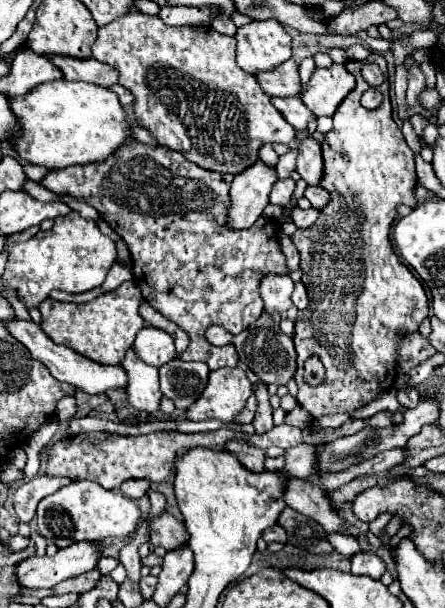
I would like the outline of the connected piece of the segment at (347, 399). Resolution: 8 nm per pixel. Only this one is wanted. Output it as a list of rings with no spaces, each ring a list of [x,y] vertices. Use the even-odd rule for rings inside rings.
[[[371,54],[363,62],[349,60],[345,68],[357,78],[357,86],[355,92],[351,92],[351,96],[347,96],[347,100],[343,100],[343,104],[337,108],[333,116],[333,128],[325,134],[325,140],[321,144],[325,166],[319,186],[329,192],[329,202],[319,210],[319,218],[311,228],[297,230],[291,236],[301,256],[301,282],[305,284],[309,296],[309,306],[297,314],[293,336],[299,354],[299,368],[295,372],[295,382],[299,386],[297,402],[313,418],[335,412],[353,412],[381,392],[381,382],[393,384],[393,378],[397,376],[395,346],[401,342],[397,338],[397,332],[405,330],[407,334],[411,334],[419,330],[421,320],[429,314],[427,296],[421,282],[397,258],[389,240],[391,224],[397,218],[397,206],[405,204],[413,208],[417,204],[417,174],[413,164],[413,152],[403,140],[403,134],[391,116],[387,62],[379,54]],[[365,64],[377,64],[385,76],[383,86],[379,88],[385,98],[377,110],[367,110],[359,102],[363,92],[371,88],[361,76],[361,68]],[[311,356],[317,356],[325,366],[325,380],[319,386],[309,386],[303,378],[303,364]]]

